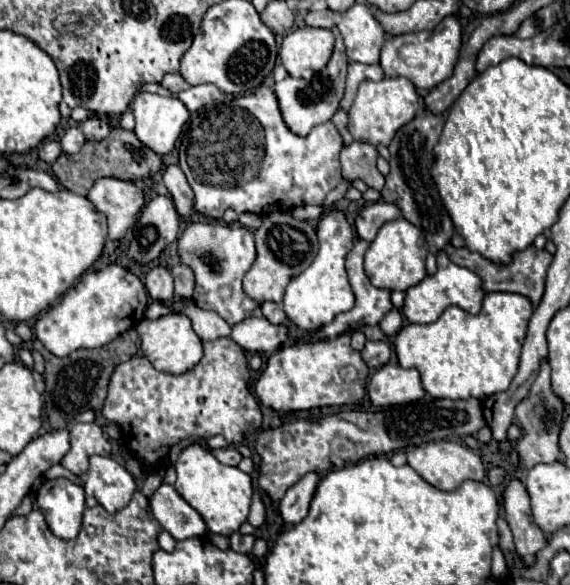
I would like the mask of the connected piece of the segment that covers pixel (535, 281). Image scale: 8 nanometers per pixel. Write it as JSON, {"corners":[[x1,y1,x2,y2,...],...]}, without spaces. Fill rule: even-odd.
{"corners":[[447,246,447,256,451,262,455,262,457,266,467,266,469,270,473,270,475,274,481,276,483,280,483,288,487,292,515,292,515,294,523,294,531,300,531,304,537,308,543,296,543,288,545,288,545,272,553,260,553,256,547,250,535,250,535,246,529,246,521,252,515,252,513,260,509,264,497,264,493,260,487,260,485,256,477,254,477,252,469,252,467,248,455,248,455,246]]}

